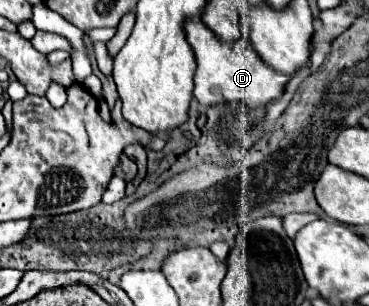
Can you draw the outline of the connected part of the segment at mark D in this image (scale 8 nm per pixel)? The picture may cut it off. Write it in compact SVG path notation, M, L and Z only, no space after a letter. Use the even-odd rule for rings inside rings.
M200 20L186 22L184 30L198 62L194 74L194 96L202 106L210 108L226 102L240 102L248 108L260 108L272 104L284 94L290 78L278 74L276 70L270 70L270 66L266 66L258 58L258 54L254 54L254 48L248 38L242 38L236 44L220 42Z

